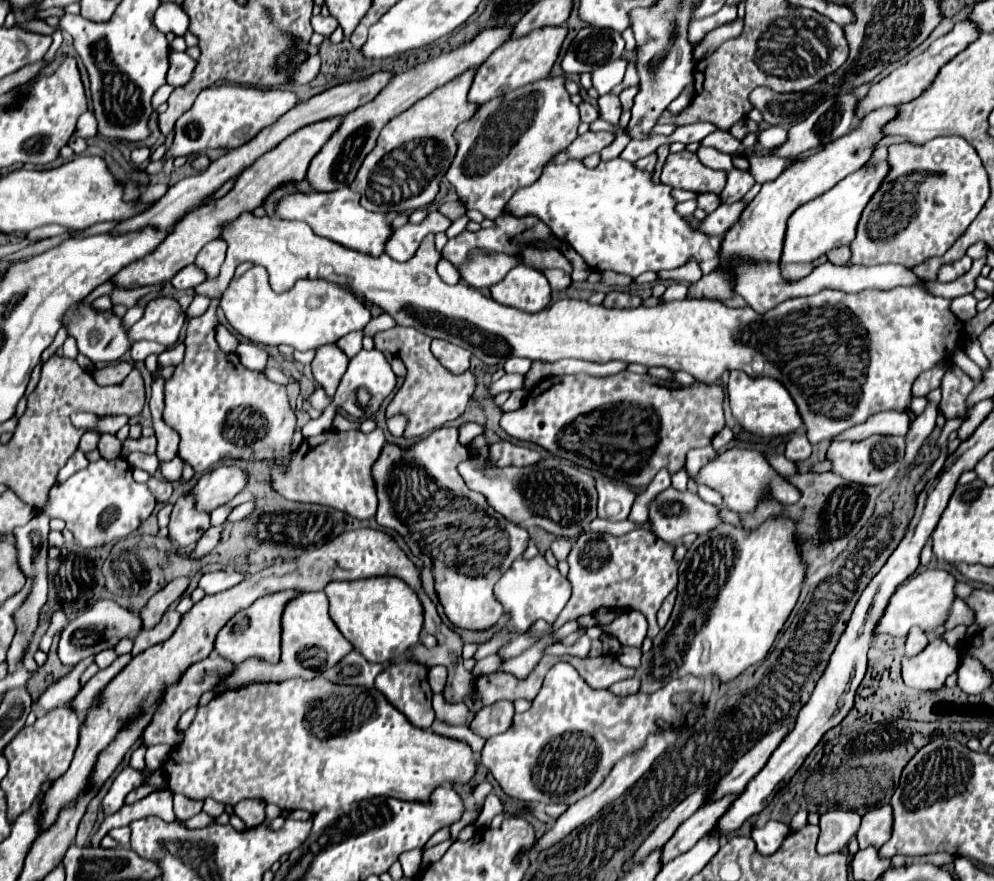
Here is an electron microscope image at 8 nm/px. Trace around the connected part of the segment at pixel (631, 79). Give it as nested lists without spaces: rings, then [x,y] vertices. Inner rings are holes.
[[[628,62],[628,70],[626,70],[626,76],[622,80],[620,86],[614,88],[614,94],[620,94],[624,88],[628,86],[638,86],[638,74],[636,74],[636,64],[634,62]]]

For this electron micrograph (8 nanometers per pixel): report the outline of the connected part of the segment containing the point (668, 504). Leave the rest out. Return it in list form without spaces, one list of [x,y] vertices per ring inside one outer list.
[[[668,488],[662,494],[658,494],[658,498],[650,504],[650,520],[652,520],[652,532],[662,538],[664,542],[678,546],[678,542],[682,540],[684,534],[706,534],[710,530],[714,530],[716,526],[724,524],[724,520],[720,518],[720,510],[722,506],[714,506],[714,504],[706,504],[698,494],[690,494],[690,492],[680,492],[676,488]]]

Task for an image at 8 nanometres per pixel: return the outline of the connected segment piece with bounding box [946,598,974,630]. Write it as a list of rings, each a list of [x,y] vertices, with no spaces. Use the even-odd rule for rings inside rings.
[[[958,598],[958,602],[952,606],[952,616],[946,622],[946,630],[954,628],[958,624],[970,626],[974,624],[974,613],[963,599]]]

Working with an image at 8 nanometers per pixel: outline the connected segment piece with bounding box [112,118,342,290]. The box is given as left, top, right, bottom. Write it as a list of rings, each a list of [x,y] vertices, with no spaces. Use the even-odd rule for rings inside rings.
[[[328,118],[328,120],[316,122],[316,124],[308,124],[308,126],[300,128],[298,132],[290,134],[284,142],[280,142],[276,148],[272,148],[270,152],[260,156],[252,166],[248,166],[240,176],[236,176],[234,186],[226,196],[212,198],[210,202],[204,202],[200,208],[196,208],[196,210],[188,212],[184,218],[180,218],[172,226],[172,230],[168,230],[168,236],[164,238],[164,242],[160,242],[160,246],[154,252],[128,264],[126,268],[122,268],[112,278],[112,284],[116,288],[136,290],[142,286],[152,286],[152,284],[172,280],[180,268],[194,262],[196,254],[200,252],[200,248],[206,242],[216,238],[216,230],[220,230],[220,222],[228,222],[228,218],[236,218],[236,214],[242,214],[244,210],[254,210],[282,182],[302,180],[306,176],[310,160],[320,152],[320,148],[332,136],[332,130],[336,130],[336,126],[340,126],[340,122],[342,122],[342,118]]]

